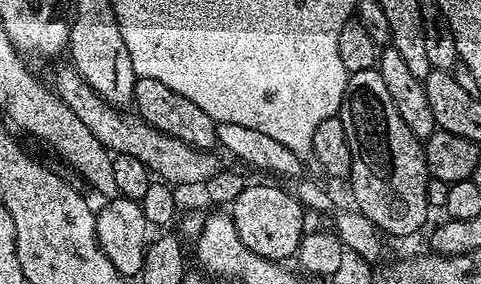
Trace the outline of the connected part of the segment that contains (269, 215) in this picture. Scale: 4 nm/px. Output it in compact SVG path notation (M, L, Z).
M249 184L241 192L241 196L237 196L237 200L231 203L229 213L237 228L237 236L241 236L241 244L245 244L249 252L257 252L257 256L265 260L286 263L287 258L294 259L298 255L304 235L302 232L304 209L290 189Z

